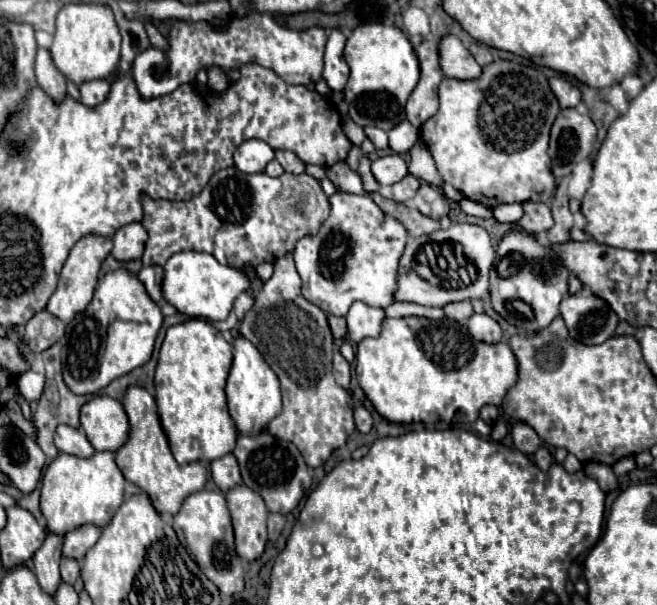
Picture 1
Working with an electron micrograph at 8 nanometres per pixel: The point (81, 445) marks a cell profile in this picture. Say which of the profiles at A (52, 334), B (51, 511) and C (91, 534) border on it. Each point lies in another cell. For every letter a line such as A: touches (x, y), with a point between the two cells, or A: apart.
A: apart
B: touches (75, 454)
C: apart

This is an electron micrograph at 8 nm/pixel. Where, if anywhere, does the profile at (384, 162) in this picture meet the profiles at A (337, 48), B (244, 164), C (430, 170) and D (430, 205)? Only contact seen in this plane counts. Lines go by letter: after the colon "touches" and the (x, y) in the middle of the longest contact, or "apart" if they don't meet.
A: apart
B: apart
C: touches (407, 166)
D: apart

